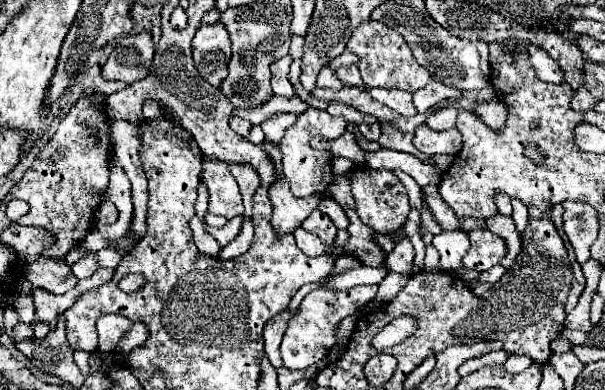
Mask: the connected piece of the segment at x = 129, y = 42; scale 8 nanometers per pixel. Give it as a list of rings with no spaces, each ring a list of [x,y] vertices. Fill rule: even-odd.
[[[150,32],[120,36],[114,42],[114,50],[108,56],[108,62],[102,68],[104,80],[120,80],[124,84],[134,84],[150,72],[154,58],[154,42]]]

